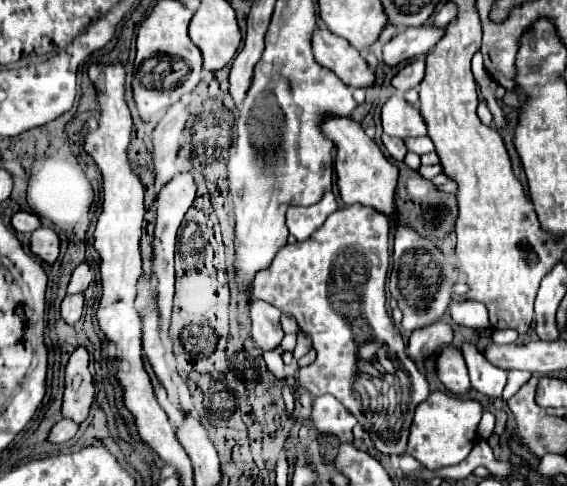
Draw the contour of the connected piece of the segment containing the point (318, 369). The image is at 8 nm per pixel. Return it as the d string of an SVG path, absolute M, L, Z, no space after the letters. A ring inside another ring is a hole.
M347 206L333 212L325 224L305 242L285 244L269 268L259 270L253 280L253 296L261 298L283 314L291 314L299 328L311 336L317 360L299 368L299 384L311 396L333 394L367 428L381 454L405 454L413 412L429 396L429 384L405 352L403 338L385 306L385 280L389 266L387 238L389 220L367 206ZM375 340L387 346L405 368L411 388L401 398L387 398L383 406L359 404L353 384L359 362L359 342Z

